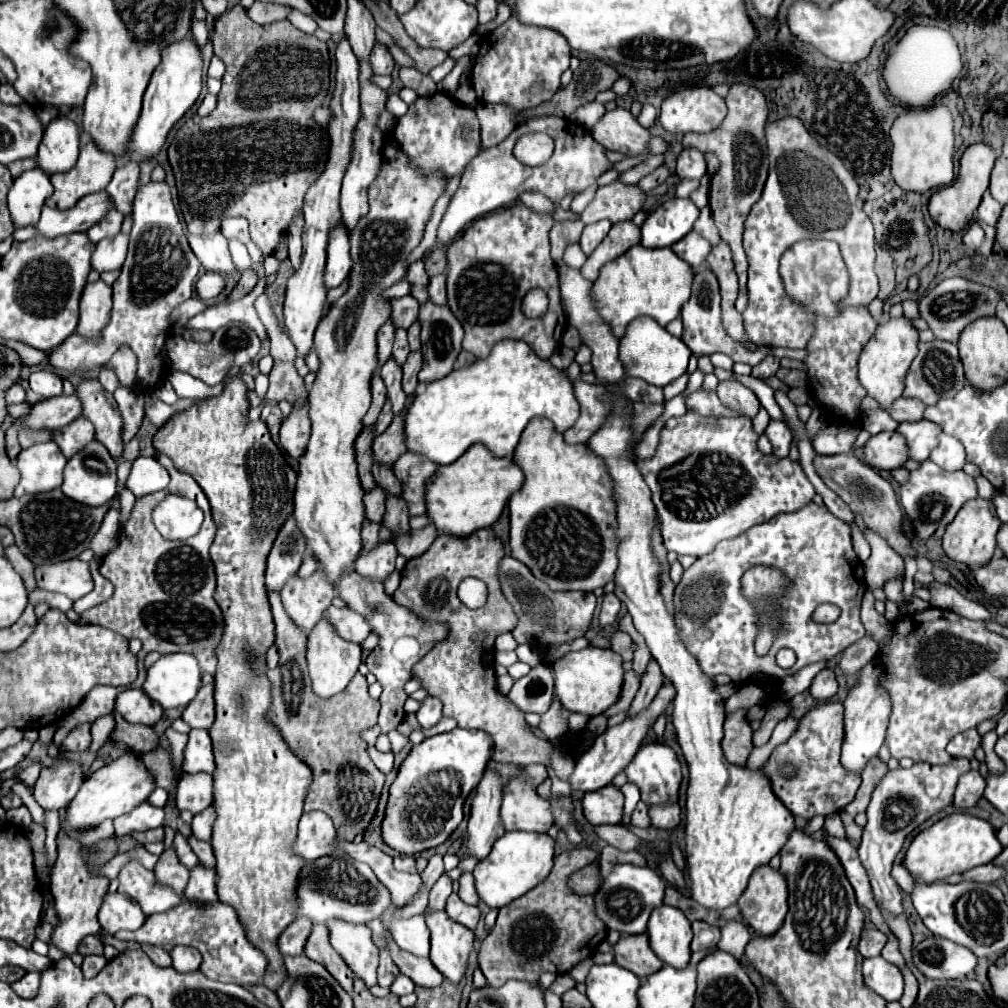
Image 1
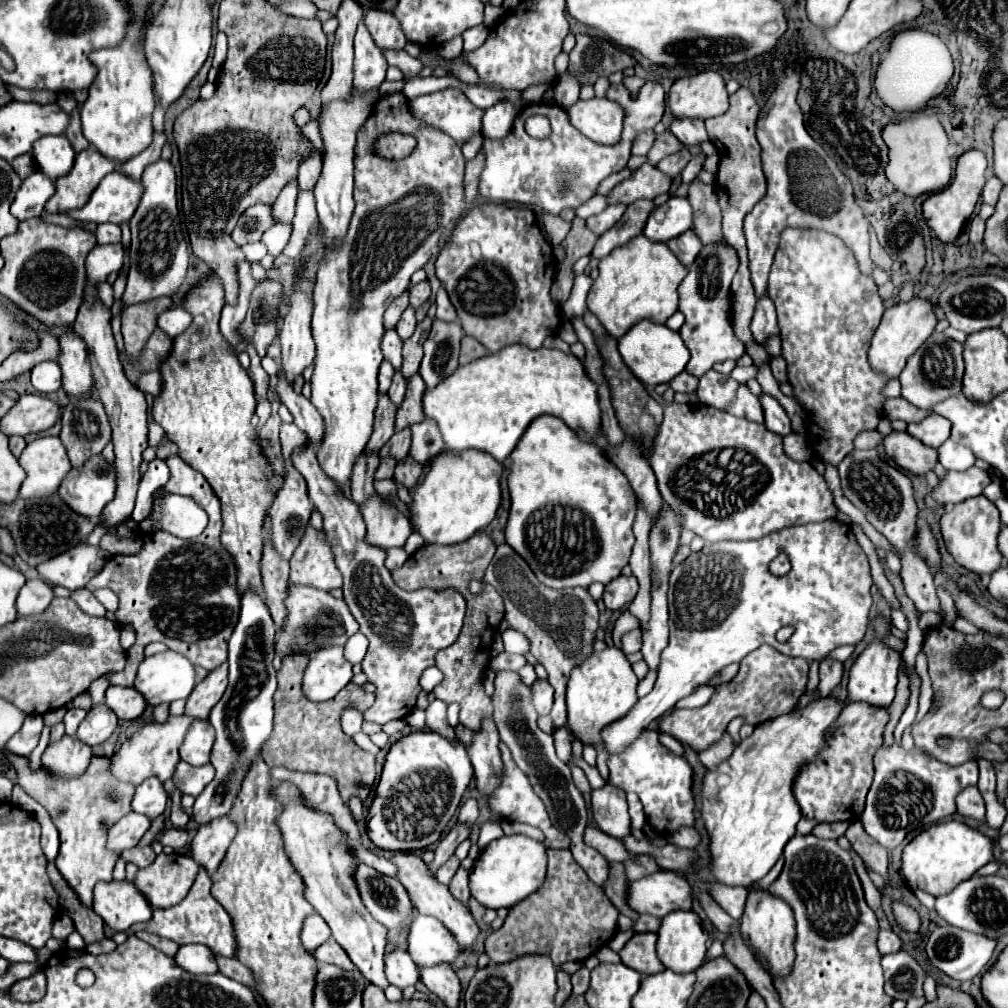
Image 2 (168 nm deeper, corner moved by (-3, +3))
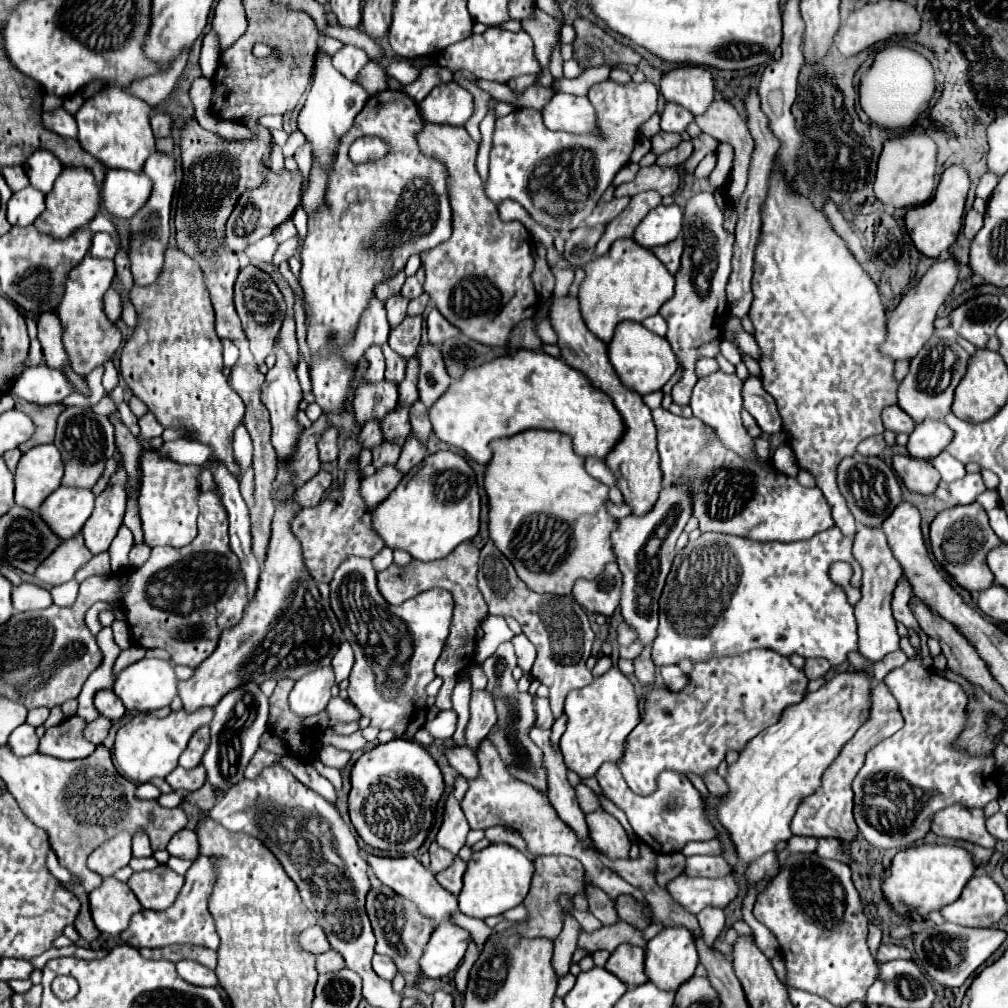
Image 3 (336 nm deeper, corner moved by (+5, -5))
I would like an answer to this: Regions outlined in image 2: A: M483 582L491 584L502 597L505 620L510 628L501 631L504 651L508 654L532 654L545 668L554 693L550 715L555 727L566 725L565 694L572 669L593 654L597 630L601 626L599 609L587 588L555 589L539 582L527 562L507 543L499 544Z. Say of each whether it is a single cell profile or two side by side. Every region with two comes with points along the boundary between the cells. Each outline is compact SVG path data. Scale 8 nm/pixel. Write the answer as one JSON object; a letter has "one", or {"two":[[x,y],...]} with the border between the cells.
{"A":{"two":[[510,628],[521,631],[529,640],[529,652]]}}

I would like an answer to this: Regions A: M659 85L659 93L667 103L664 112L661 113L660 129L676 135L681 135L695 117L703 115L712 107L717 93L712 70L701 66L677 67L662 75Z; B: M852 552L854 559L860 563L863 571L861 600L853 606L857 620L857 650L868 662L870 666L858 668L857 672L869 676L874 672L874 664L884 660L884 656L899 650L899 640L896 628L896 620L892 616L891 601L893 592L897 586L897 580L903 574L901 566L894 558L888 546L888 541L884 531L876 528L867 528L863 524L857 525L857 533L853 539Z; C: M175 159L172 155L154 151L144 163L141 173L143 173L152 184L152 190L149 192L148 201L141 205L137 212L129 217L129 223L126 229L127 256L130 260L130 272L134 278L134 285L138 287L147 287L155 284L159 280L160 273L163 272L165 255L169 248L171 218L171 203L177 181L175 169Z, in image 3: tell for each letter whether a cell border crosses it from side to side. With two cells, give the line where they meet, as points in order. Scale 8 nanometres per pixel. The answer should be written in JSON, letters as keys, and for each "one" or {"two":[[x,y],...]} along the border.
{"A":{"two":[[667,103],[671,102],[680,105],[695,116]]},"B":"one","C":"one"}

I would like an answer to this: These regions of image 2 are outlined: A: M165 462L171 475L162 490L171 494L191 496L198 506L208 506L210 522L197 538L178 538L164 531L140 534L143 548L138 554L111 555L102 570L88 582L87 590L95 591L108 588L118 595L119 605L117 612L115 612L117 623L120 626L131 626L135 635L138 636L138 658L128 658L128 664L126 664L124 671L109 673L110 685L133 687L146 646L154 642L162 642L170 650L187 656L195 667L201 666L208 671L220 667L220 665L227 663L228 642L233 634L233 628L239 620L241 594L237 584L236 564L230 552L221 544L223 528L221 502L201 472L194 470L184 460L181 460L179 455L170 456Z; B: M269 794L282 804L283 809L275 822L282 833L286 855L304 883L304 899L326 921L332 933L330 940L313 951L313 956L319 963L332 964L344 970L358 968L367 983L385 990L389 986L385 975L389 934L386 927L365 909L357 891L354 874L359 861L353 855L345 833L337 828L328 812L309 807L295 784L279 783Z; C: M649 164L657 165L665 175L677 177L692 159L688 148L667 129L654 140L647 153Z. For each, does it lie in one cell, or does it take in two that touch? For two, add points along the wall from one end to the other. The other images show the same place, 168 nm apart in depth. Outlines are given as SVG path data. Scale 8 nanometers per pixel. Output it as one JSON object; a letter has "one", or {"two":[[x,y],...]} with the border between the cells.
{"A":"one","B":{"two":[[331,939],[343,949],[355,967]]},"C":{"two":[[685,146],[664,157],[657,165]]}}

